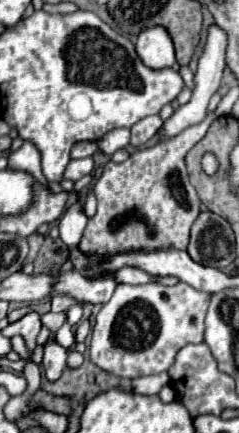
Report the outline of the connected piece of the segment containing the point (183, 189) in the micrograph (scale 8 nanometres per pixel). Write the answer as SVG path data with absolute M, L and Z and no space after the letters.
M215 112L199 124L185 128L181 134L163 140L155 146L137 150L125 162L107 162L103 174L95 180L97 212L89 218L79 248L85 252L125 252L133 248L187 248L187 234L191 222L201 210L201 200L189 182L185 156L205 136L217 120Z

